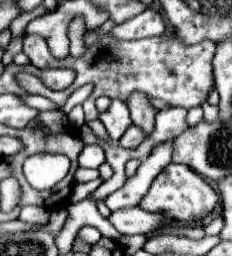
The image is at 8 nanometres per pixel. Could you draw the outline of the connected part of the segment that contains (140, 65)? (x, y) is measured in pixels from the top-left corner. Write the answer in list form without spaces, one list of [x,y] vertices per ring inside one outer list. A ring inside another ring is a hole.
[[[104,34],[96,44],[86,48],[86,54],[82,58],[64,58],[64,60],[54,60],[50,54],[46,42],[38,36],[24,36],[24,54],[30,58],[30,62],[36,68],[72,68],[76,72],[76,80],[62,92],[52,92],[48,86],[42,84],[38,76],[30,74],[20,74],[20,84],[26,88],[30,94],[42,94],[56,104],[64,104],[66,98],[82,84],[92,84],[92,96],[84,102],[84,112],[86,112],[86,122],[98,120],[98,110],[94,106],[98,96],[108,96],[108,98],[120,98],[126,100],[134,90],[146,92],[152,98],[152,104],[156,110],[164,110],[170,106],[184,106],[184,108],[194,108],[200,106],[206,98],[208,92],[214,88],[214,78],[212,78],[212,58],[214,58],[216,46],[212,42],[200,42],[194,46],[182,46],[176,38],[170,38],[170,34],[162,34],[158,38],[144,38],[144,40],[132,40],[132,42],[118,42],[110,38],[110,34]]]

